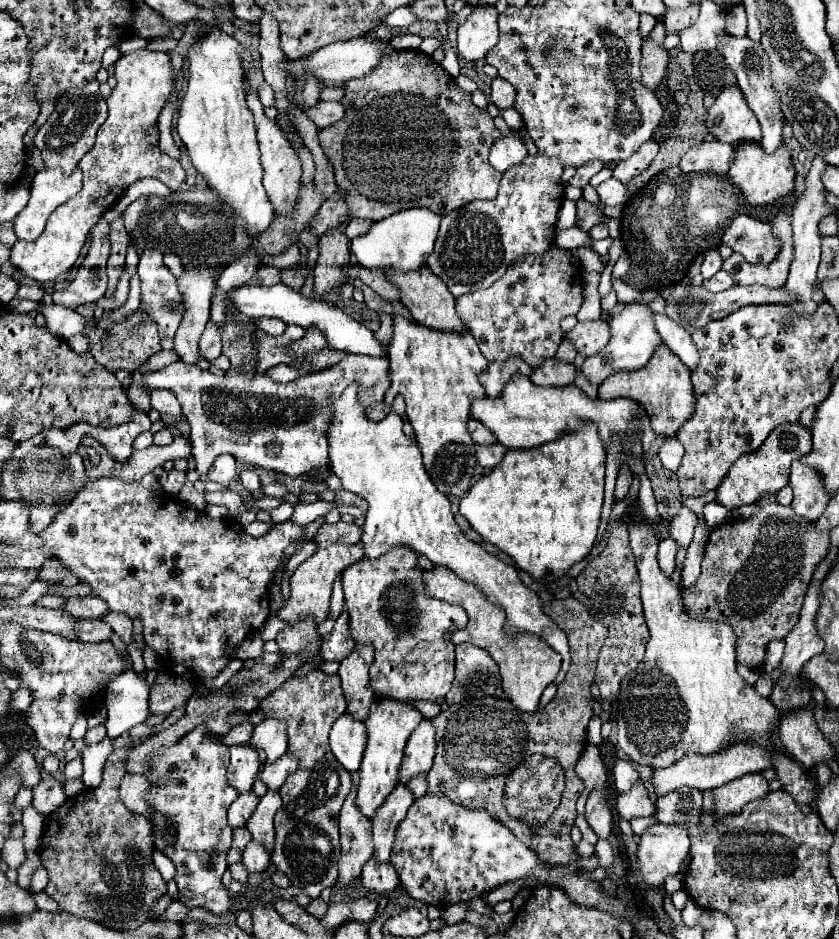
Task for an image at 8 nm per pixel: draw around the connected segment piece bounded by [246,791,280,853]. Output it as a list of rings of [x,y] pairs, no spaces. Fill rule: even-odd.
[[[268,791],[260,799],[256,811],[252,813],[252,817],[246,823],[246,829],[250,831],[252,839],[256,843],[260,843],[268,853],[272,853],[272,849],[274,849],[274,835],[276,835],[274,815],[278,809],[280,809],[280,795],[276,791]]]

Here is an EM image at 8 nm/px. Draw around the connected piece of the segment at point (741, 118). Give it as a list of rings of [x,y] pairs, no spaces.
[[[738,85],[726,87],[708,109],[708,131],[722,143],[760,141],[760,125],[748,109]]]

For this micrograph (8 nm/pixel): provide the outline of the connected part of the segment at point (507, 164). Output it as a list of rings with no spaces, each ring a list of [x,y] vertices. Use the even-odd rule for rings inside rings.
[[[508,135],[508,137],[502,137],[500,141],[496,141],[490,149],[490,163],[500,171],[500,173],[506,173],[508,169],[520,165],[524,159],[526,159],[528,151],[526,151],[526,145],[522,143],[522,139],[514,137],[514,135]]]

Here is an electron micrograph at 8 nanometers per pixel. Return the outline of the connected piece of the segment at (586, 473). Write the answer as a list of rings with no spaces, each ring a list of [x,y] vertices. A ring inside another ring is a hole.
[[[584,423],[582,429],[578,429],[578,431],[574,431],[574,433],[568,433],[568,435],[564,435],[562,439],[556,439],[556,441],[552,441],[552,443],[544,443],[544,445],[534,447],[534,449],[510,449],[510,451],[504,455],[504,461],[502,461],[496,469],[492,469],[490,475],[482,477],[480,481],[476,481],[476,483],[470,487],[470,491],[466,493],[466,497],[464,497],[462,503],[460,503],[460,513],[466,517],[466,521],[470,523],[470,527],[482,537],[482,541],[486,541],[486,543],[490,543],[490,545],[496,545],[496,547],[502,549],[506,555],[510,555],[510,557],[514,559],[514,563],[516,563],[518,569],[530,573],[534,579],[544,579],[544,577],[548,577],[548,575],[554,577],[554,579],[558,579],[558,577],[562,577],[574,563],[582,561],[582,559],[590,553],[590,549],[592,549],[592,545],[594,545],[594,541],[596,541],[598,525],[600,525],[600,511],[602,511],[602,503],[604,503],[605,471],[606,453],[604,453],[604,445],[602,445],[602,441],[600,441],[600,437],[598,437],[598,429],[596,429],[594,423]]]

